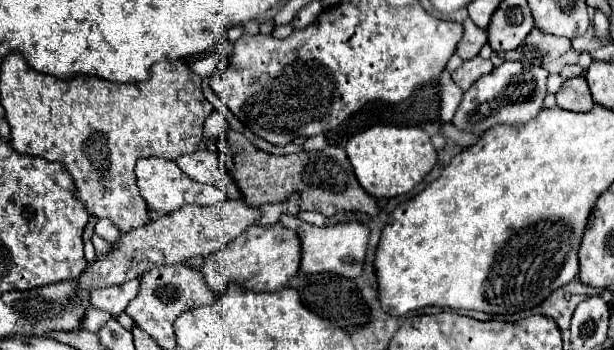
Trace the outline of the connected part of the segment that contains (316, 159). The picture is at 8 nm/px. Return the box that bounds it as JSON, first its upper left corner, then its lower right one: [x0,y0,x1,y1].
[220,128,378,216]

